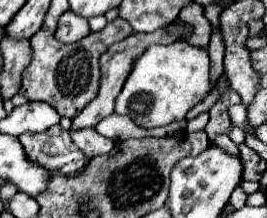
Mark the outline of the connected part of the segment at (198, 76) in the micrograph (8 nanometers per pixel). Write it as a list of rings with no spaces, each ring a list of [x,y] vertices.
[[[184,39],[170,45],[152,45],[134,63],[124,89],[114,101],[114,113],[128,115],[138,127],[152,129],[172,121],[182,121],[186,113],[208,95],[210,57],[204,49],[188,47]]]

